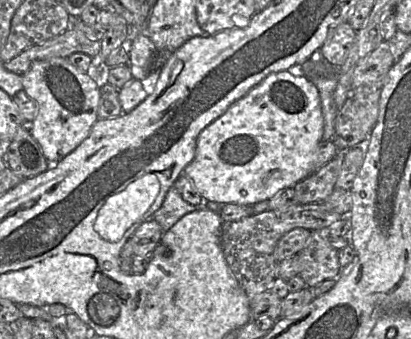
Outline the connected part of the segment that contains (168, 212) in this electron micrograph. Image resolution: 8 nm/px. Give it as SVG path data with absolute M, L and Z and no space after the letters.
M172 186L164 199L161 207L153 214L152 218L159 223L163 232L168 231L173 225L175 225L184 215L196 211L198 209L204 209L204 205L214 201L201 202L199 205L192 205L186 202L176 187Z

